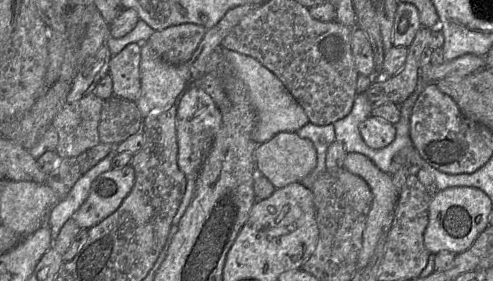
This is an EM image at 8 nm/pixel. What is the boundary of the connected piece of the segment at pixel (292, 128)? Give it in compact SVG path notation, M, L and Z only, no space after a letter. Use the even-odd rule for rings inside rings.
M224 48L221 50L233 76L244 84L248 104L256 112L256 125L251 136L256 144L267 142L280 132L296 132L309 122L303 107L274 73L251 56Z

